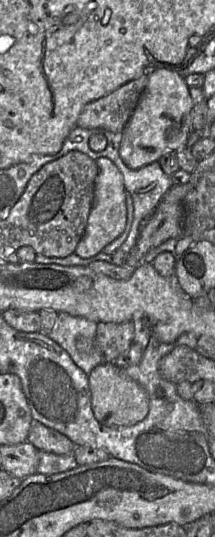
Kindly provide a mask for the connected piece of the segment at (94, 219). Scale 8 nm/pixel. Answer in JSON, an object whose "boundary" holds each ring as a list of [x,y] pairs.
{"boundary":[[[101,157],[95,161],[98,167],[98,175],[94,185],[93,205],[85,232],[74,252],[81,258],[90,258],[101,252],[105,246],[123,233],[127,222],[126,189],[121,172],[107,157]]]}

